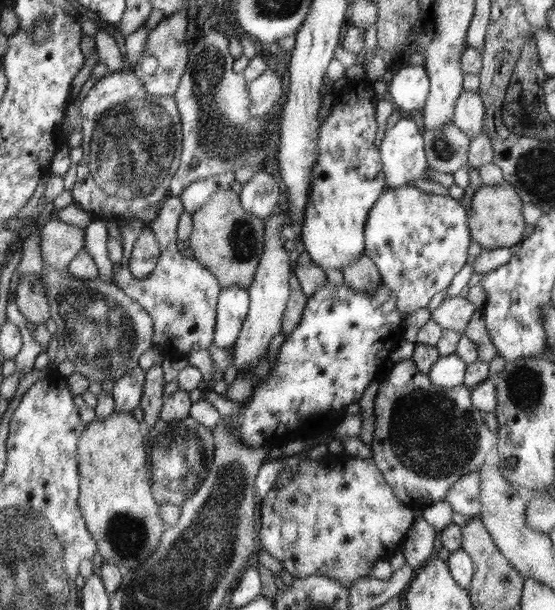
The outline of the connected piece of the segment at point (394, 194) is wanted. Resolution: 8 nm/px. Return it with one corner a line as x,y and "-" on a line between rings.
404,185
387,189
387,195
375,202
375,211
367,222
367,243
371,247
371,259
379,269
380,283
399,302
399,314
407,316
413,311
428,306
435,295
447,290
459,271
467,266
468,254
473,235
468,223
468,214
460,200
450,195
436,195
423,192
416,186

